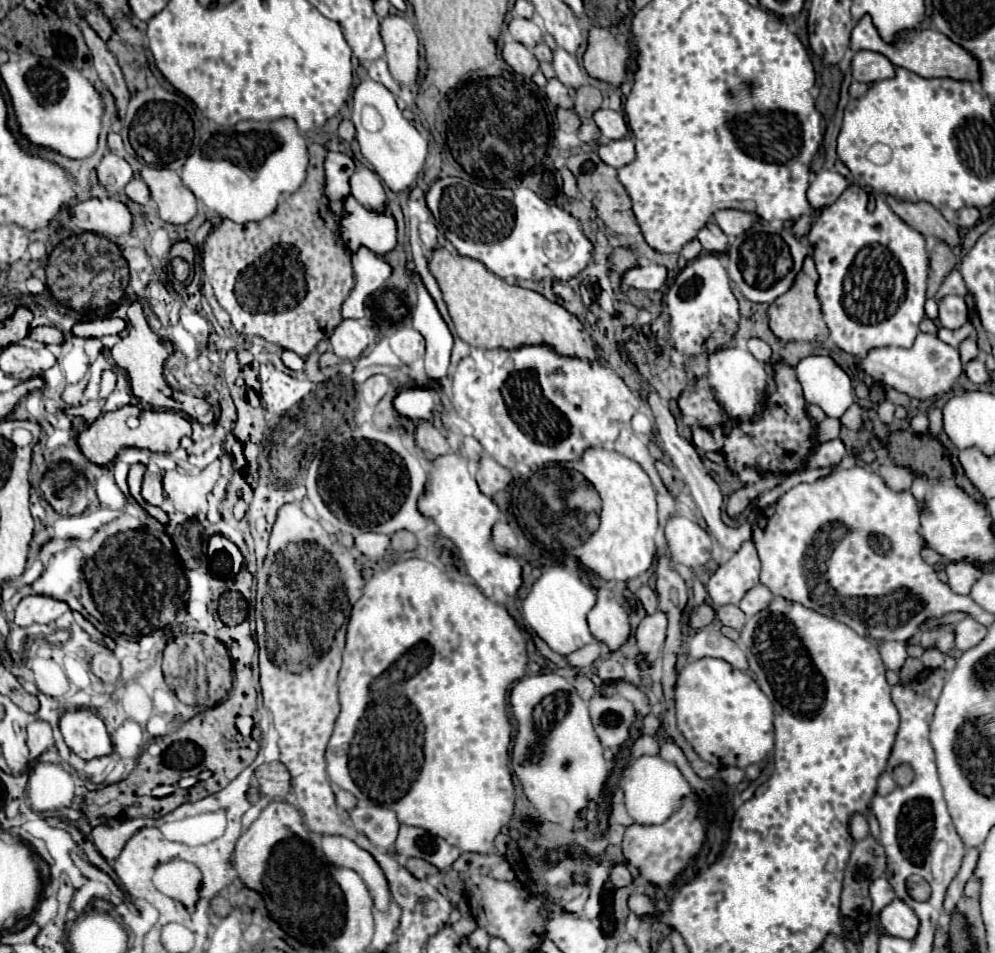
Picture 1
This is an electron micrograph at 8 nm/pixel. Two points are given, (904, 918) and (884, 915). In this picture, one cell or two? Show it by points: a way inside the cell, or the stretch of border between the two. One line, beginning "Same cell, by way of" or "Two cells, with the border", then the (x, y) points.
Same cell, by way of (905, 916)

